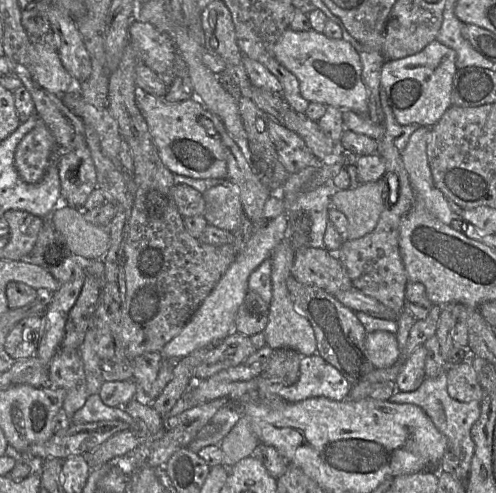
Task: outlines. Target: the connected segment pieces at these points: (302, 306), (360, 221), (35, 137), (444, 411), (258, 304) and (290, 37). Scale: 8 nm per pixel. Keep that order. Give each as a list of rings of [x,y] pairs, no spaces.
[[[293,275],[286,281],[296,309],[311,323],[317,342],[317,354],[333,365],[353,386],[375,369],[366,349],[367,331],[356,312],[340,303],[323,289],[299,282]]]
[[[388,171],[377,181],[354,184],[333,195],[332,207],[343,212],[348,219],[347,231],[342,235],[345,241],[361,238],[375,230],[385,208],[389,185],[396,186],[397,178],[390,174]]]
[[[39,120],[36,126],[28,132],[16,147],[14,165],[20,178],[29,184],[42,180],[52,161],[56,162],[60,153],[56,140],[46,124]]]
[[[446,371],[435,378],[426,378],[423,383],[412,392],[396,391],[389,401],[398,404],[415,404],[422,408],[434,423],[436,428],[446,436],[448,451],[455,454],[462,462],[465,470],[470,469],[475,445],[471,437],[471,428],[480,416],[478,401],[459,402],[448,394]]]
[[[248,290],[242,304],[237,310],[234,320],[234,330],[252,337],[264,332],[270,305],[259,294]]]
[[[287,28],[275,43],[274,55],[298,78],[300,93],[309,102],[368,115],[367,89],[363,82],[360,54],[348,41],[330,38],[314,29],[294,31]]]

